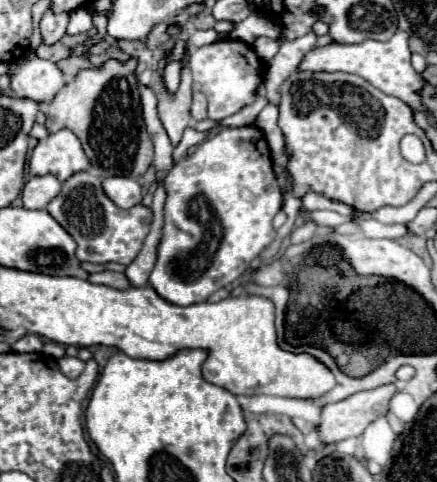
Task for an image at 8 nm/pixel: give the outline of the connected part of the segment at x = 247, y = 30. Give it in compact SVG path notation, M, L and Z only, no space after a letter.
M252 12L246 20L238 22L236 28L230 32L230 38L238 38L246 42L252 42L258 36L268 36L268 38L280 36L280 28L276 28L276 24L272 24L272 18L262 12Z

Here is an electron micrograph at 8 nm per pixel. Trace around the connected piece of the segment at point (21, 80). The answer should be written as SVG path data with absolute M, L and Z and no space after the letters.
M28 60L22 66L10 64L12 84L10 88L18 98L28 98L40 104L48 104L66 86L64 72L50 60Z

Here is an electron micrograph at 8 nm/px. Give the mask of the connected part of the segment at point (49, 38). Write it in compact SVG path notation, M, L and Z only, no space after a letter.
M48 10L40 20L42 44L46 44L46 46L56 44L66 34L66 26L68 26L68 14L52 14Z

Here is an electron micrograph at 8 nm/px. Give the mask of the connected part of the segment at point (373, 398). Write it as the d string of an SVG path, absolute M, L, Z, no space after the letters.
M380 386L374 390L356 392L336 404L326 404L316 426L318 440L324 444L340 442L350 436L358 436L364 428L388 410L388 402L394 396L394 386Z

